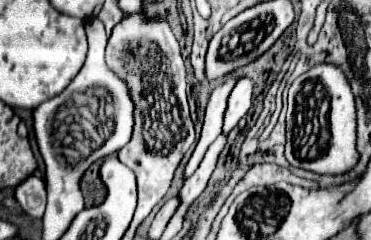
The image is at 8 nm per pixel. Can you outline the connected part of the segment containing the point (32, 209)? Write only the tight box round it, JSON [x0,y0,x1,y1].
[18,175,47,219]

